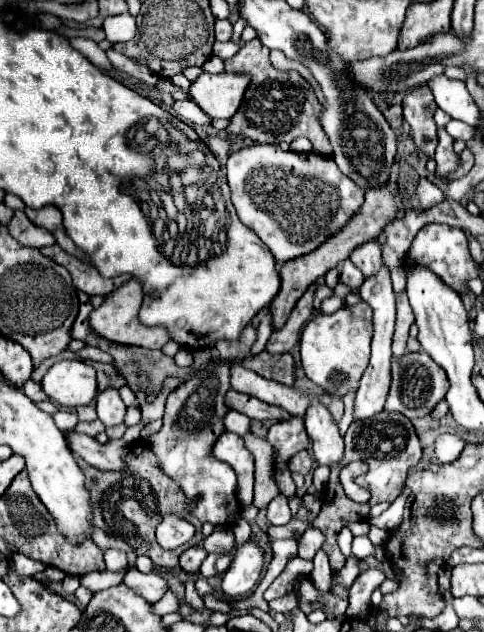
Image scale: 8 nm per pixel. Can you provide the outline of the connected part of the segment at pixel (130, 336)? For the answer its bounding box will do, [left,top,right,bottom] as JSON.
[89,281,169,349]

